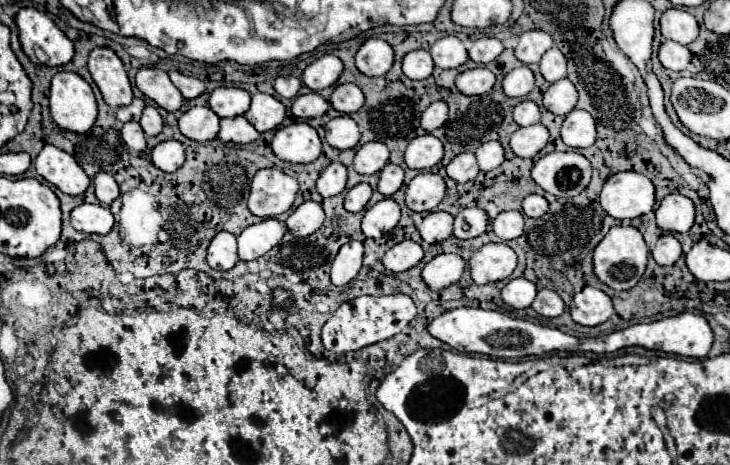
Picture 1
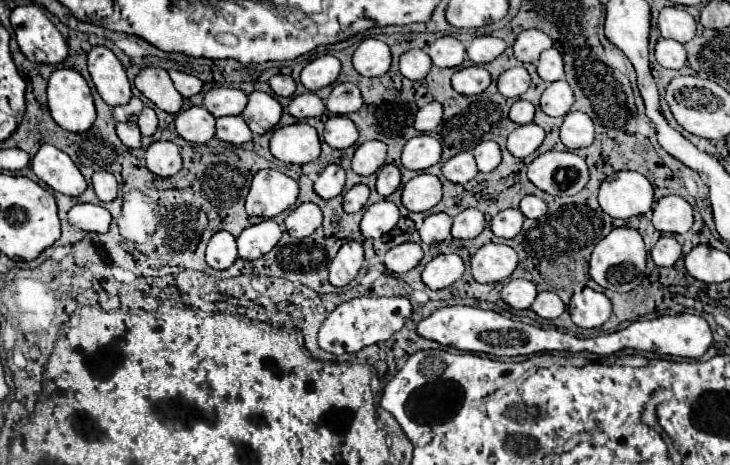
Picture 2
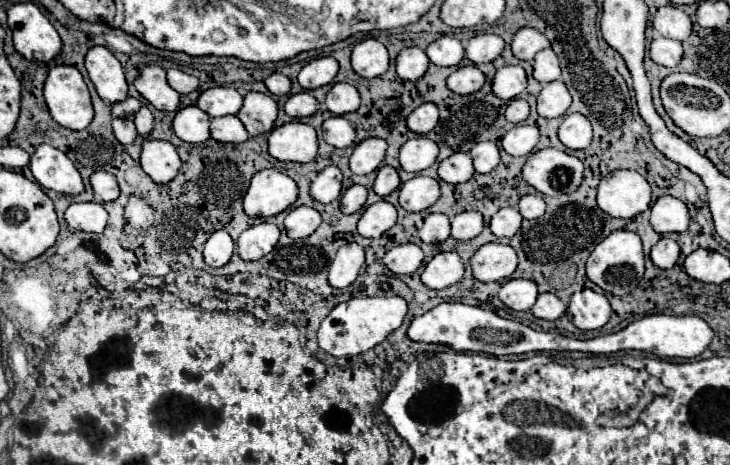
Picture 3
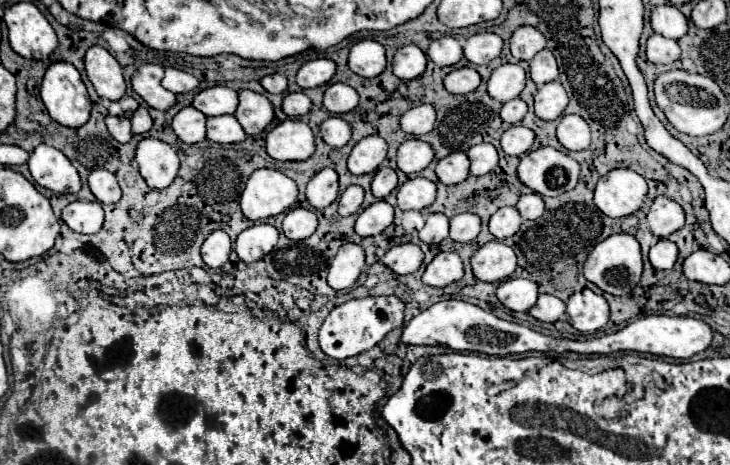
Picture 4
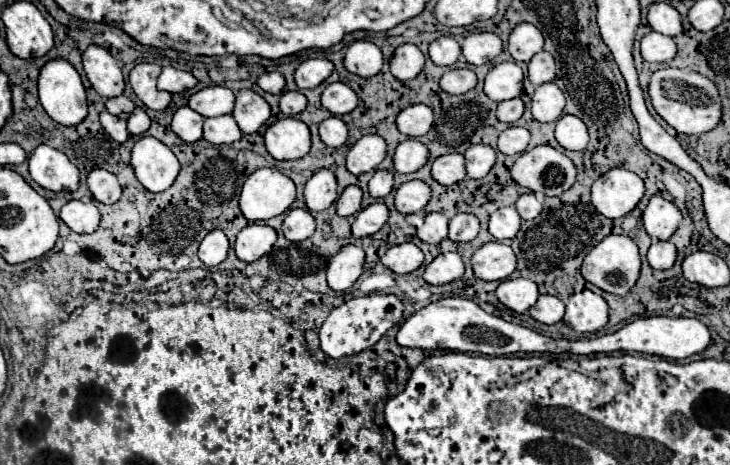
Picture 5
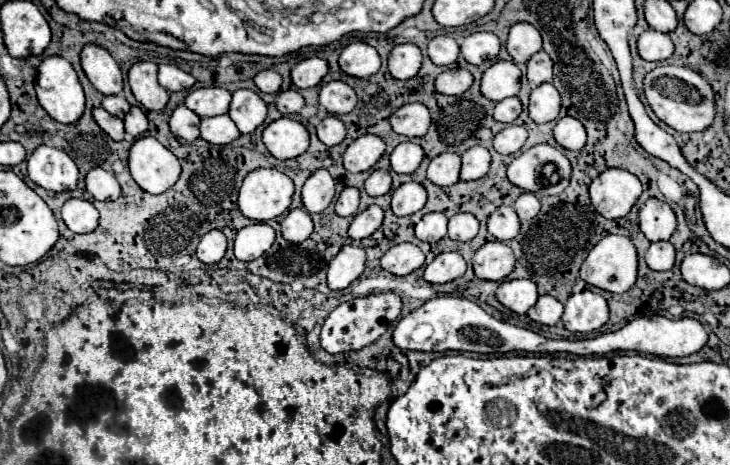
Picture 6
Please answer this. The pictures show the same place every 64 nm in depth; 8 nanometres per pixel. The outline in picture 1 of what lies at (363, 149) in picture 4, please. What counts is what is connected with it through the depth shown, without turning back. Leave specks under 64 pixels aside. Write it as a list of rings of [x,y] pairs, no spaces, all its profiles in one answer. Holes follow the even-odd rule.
[[[368,142],[364,144],[354,158],[354,168],[358,174],[376,174],[388,164],[390,152],[380,142]]]

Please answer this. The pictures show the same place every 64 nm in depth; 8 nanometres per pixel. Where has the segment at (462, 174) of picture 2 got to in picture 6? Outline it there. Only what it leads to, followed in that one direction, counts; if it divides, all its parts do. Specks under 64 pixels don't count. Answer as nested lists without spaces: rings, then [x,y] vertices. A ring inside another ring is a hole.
[[[440,154],[428,166],[428,180],[438,186],[452,186],[460,180],[460,164],[458,154]]]

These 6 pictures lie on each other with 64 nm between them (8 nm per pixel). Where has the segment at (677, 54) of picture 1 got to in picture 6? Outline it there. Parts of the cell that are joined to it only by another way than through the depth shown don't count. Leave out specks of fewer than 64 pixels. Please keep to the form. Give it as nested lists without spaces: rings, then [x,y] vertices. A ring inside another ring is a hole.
[[[646,30],[638,38],[638,52],[644,60],[648,62],[662,62],[668,60],[674,54],[674,44],[668,34],[656,32],[656,30]]]

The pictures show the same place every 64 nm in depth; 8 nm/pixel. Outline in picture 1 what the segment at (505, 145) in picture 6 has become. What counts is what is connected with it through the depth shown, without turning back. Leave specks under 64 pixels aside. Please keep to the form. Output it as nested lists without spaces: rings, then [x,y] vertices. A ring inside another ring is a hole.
[[[542,124],[518,128],[510,138],[510,148],[520,158],[534,158],[546,144],[548,144],[550,132]]]

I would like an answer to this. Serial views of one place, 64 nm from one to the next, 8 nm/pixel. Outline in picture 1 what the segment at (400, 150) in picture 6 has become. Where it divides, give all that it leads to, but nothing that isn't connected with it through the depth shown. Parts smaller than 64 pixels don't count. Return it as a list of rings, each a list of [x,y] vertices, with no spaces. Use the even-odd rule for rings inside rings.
[[[424,134],[418,136],[414,140],[410,140],[404,160],[408,168],[414,170],[430,170],[432,166],[436,166],[444,156],[444,148],[440,144],[440,140],[432,134]]]

